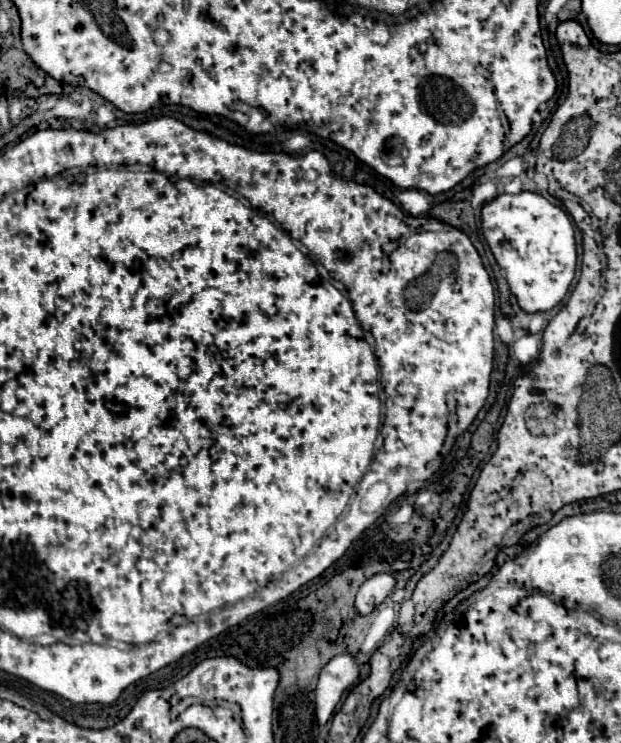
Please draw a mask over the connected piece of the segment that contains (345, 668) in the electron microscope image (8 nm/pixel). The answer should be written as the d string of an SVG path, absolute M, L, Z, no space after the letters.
M351 653L335 655L319 675L319 683L315 689L315 715L321 725L325 725L343 693L359 681L359 663Z

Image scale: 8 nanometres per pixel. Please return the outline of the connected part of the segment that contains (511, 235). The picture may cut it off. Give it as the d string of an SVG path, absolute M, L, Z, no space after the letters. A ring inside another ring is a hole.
M537 193L499 195L483 207L483 237L505 271L509 289L527 313L553 309L569 291L575 275L575 233L569 215Z

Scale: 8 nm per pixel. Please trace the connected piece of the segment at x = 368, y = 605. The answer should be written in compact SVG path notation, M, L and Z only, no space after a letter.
M379 573L367 579L357 593L357 601L355 601L357 611L361 615L369 615L377 605L381 605L387 599L387 595L395 589L395 583L397 581L393 573Z

